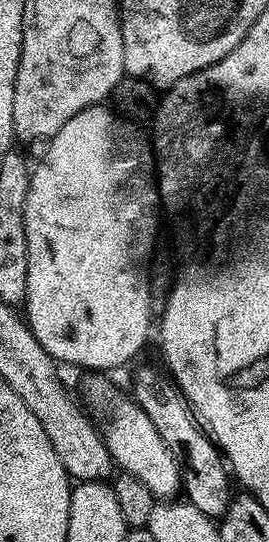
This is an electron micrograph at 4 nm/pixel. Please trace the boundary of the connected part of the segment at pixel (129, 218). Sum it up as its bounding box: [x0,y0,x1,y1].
[24,105,160,373]

